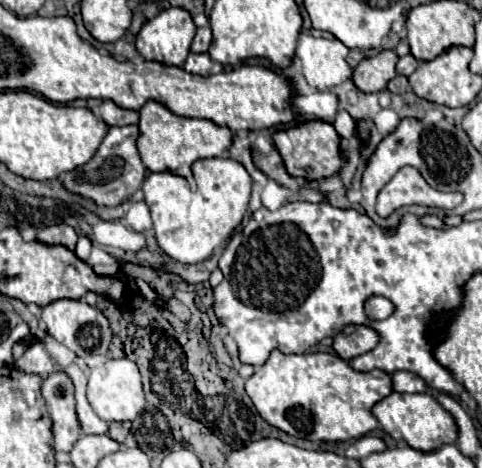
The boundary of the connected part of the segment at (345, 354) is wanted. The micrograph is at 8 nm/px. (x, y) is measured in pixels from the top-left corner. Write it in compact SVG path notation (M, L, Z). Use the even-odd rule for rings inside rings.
M349 325L335 337L333 349L341 359L349 361L375 349L379 339L381 339L379 333L369 327L369 345L367 345L367 325Z

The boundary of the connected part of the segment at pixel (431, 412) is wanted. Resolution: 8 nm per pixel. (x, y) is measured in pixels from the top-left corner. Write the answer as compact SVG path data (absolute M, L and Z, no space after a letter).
M393 391L391 395L375 403L371 413L377 417L381 429L387 435L391 435L395 441L405 441L419 451L433 451L445 443L455 443L457 439L457 427L453 417L427 393L409 395Z

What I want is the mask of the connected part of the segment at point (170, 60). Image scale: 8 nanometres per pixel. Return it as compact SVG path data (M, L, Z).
M171 7L141 27L135 45L139 55L147 61L183 67L195 29L197 27L185 9Z

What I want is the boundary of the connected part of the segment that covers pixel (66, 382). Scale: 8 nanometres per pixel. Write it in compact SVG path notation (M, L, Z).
M63 371L49 373L47 377L43 377L41 395L45 397L45 405L49 405L49 415L53 421L53 449L71 451L73 443L79 439L81 433L75 415L73 381Z

